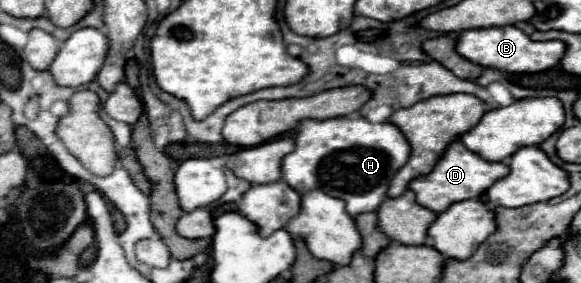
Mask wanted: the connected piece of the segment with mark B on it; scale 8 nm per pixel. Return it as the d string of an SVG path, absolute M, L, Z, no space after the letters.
M503 26L503 28L465 30L457 36L455 50L465 60L471 60L473 64L479 64L485 68L495 68L495 70L509 72L509 74L535 74L535 72L543 72L543 70L557 66L565 52L565 44L559 40L533 42L523 30L515 26Z

